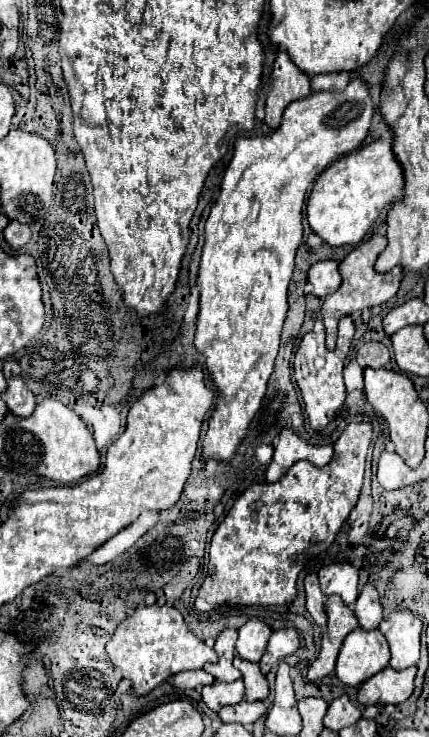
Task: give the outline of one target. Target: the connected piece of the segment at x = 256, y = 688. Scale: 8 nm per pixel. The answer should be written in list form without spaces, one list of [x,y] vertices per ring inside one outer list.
[[[235,657],[233,665],[241,671],[245,683],[245,701],[263,701],[269,695],[269,685],[265,675],[259,671],[257,663],[249,663],[245,659]]]

